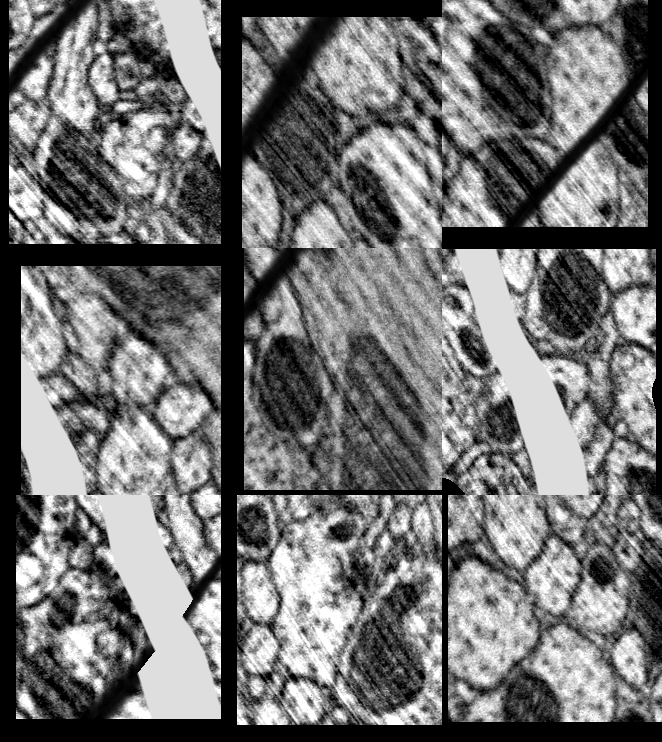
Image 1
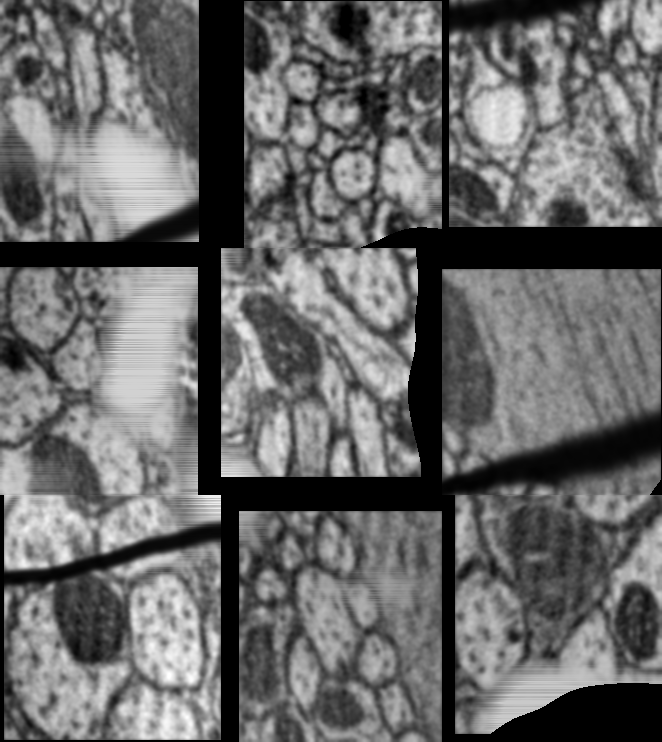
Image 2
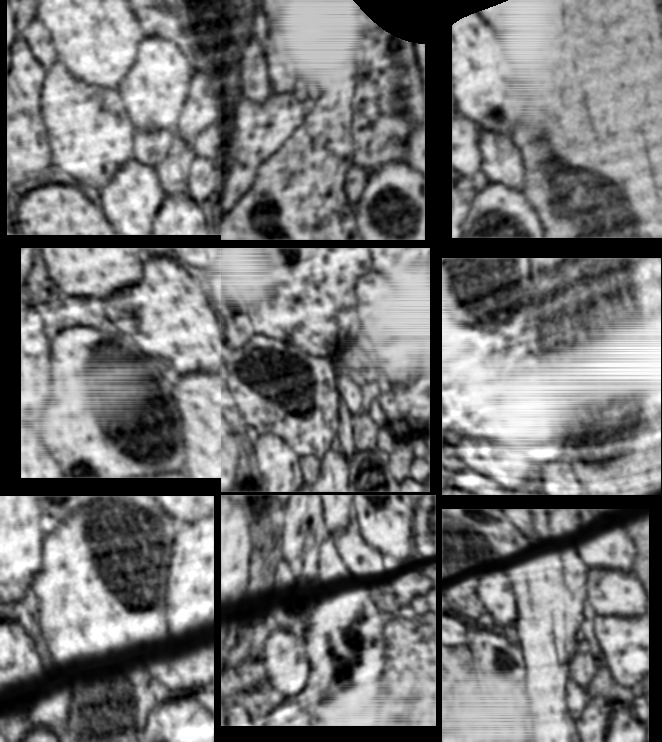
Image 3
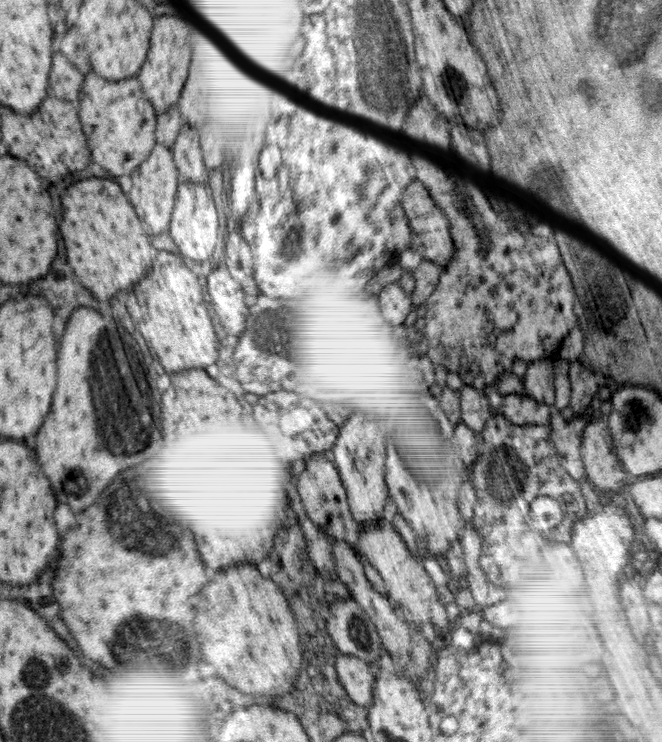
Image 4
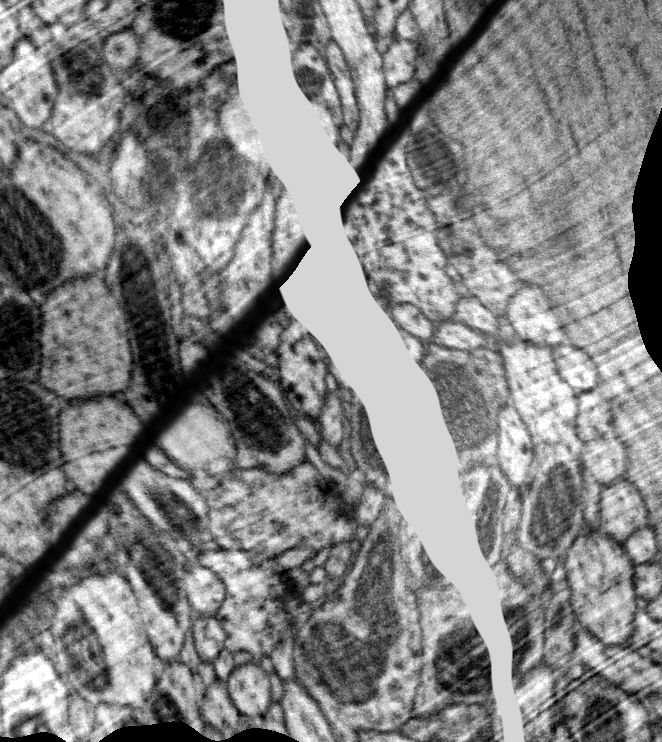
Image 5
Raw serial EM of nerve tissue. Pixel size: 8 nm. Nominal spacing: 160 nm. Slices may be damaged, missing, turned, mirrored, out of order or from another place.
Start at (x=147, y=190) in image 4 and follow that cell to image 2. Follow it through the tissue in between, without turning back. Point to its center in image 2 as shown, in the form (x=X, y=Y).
(x=78, y=362)

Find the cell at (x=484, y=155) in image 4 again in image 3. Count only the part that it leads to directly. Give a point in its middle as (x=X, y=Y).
(x=502, y=160)

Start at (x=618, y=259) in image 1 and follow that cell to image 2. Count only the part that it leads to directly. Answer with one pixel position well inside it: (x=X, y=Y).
(x=397, y=709)

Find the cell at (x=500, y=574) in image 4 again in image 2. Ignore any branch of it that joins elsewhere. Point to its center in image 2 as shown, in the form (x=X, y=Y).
(x=256, y=679)

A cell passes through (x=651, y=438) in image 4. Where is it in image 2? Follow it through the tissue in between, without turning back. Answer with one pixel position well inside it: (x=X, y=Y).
(x=362, y=603)

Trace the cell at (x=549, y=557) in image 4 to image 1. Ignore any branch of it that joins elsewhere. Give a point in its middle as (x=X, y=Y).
(x=518, y=258)

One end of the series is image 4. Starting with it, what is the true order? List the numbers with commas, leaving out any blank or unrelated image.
4, 3, 1, 5, 2

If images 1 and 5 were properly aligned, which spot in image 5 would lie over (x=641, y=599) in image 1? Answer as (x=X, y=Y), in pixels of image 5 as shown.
(x=141, y=116)

